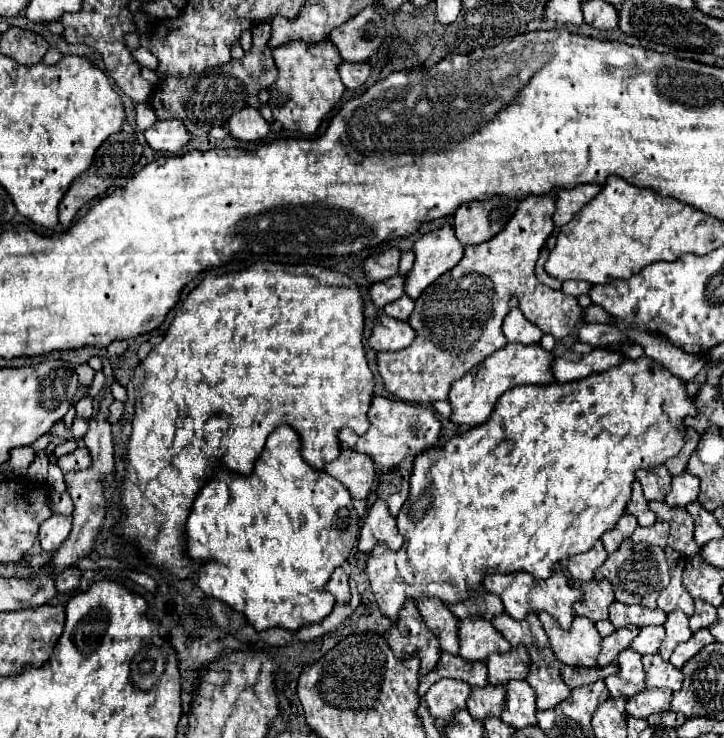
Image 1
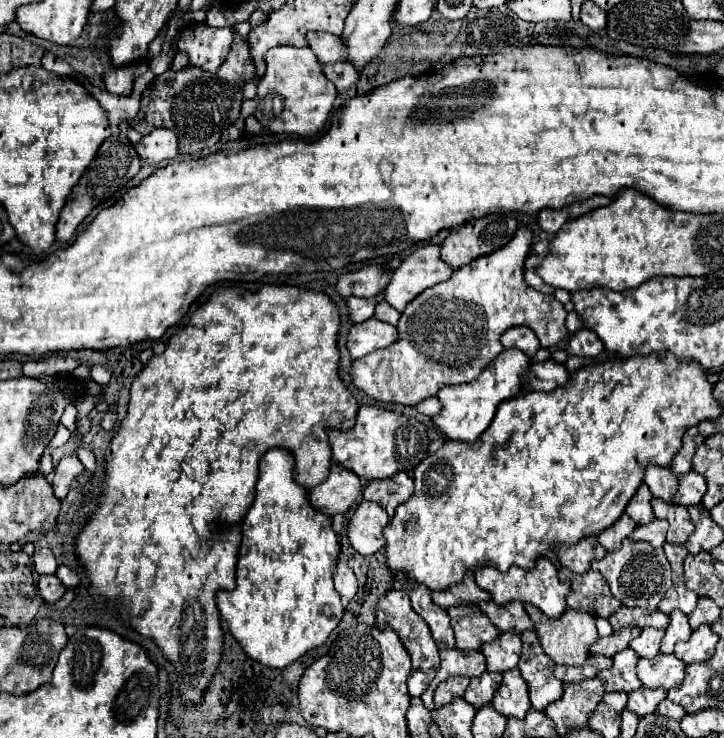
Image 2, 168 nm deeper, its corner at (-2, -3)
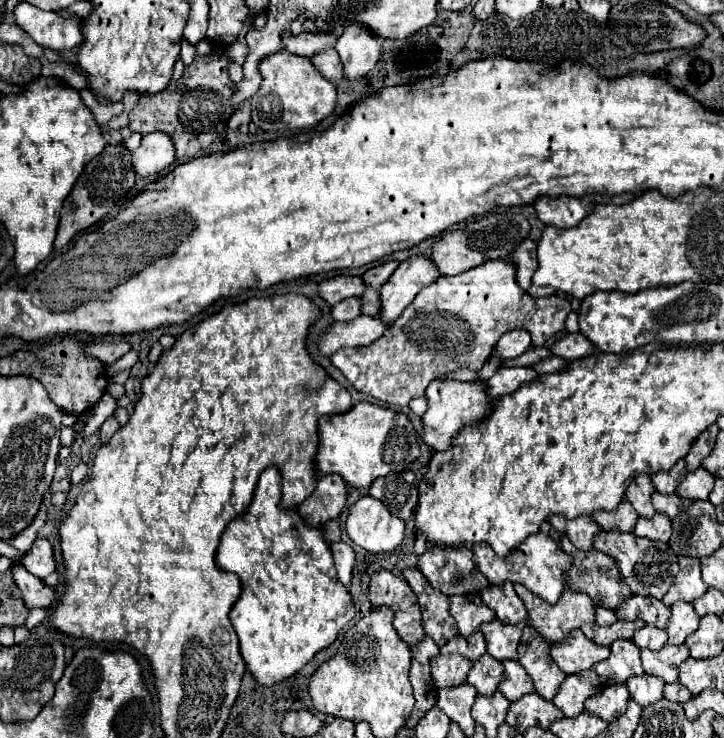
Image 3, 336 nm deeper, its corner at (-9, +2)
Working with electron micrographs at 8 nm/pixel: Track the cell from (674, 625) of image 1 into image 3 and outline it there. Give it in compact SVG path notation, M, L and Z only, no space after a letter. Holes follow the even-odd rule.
M675 602L671 610L673 610L673 616L667 626L667 634L669 634L667 644L683 644L685 638L691 632L695 632L695 628L699 628L699 616L695 614L693 604L687 604L687 602Z

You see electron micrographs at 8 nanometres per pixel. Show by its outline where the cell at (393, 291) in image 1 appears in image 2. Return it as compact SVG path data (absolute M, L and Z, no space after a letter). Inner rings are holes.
M378 295L378 297L372 297L372 299L362 299L362 297L350 297L350 299L346 299L350 321L352 323L362 323L362 321L370 319L378 301L384 301L384 297Z

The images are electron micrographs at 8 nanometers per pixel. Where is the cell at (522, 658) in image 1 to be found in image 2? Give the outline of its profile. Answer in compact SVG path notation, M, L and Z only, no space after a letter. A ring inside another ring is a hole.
M518 631L500 633L494 641L482 647L482 653L486 655L486 669L498 671L498 673L514 669L518 665L520 647L522 647L522 641Z

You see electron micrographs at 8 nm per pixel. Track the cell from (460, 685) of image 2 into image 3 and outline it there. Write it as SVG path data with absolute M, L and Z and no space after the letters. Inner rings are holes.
M435 656L431 662L431 676L437 688L453 688L467 680L467 674L471 670L471 660L463 656Z

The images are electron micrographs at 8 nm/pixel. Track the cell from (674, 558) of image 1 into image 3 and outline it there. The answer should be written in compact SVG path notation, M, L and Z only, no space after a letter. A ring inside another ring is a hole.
M679 556L679 574L675 578L675 584L663 596L663 602L667 606L673 606L679 600L695 602L705 592L707 592L707 586L701 580L699 560L697 558L689 558L689 556Z

